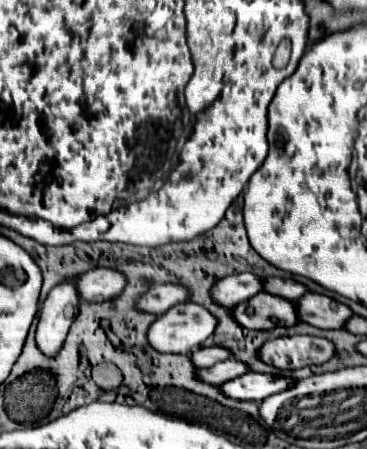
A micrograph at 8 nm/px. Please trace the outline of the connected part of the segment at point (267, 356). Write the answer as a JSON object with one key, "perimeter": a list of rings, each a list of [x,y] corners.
{"perimeter":[[[294,335],[266,341],[258,349],[258,359],[282,371],[294,371],[306,365],[320,365],[334,357],[334,345],[328,339]]]}

